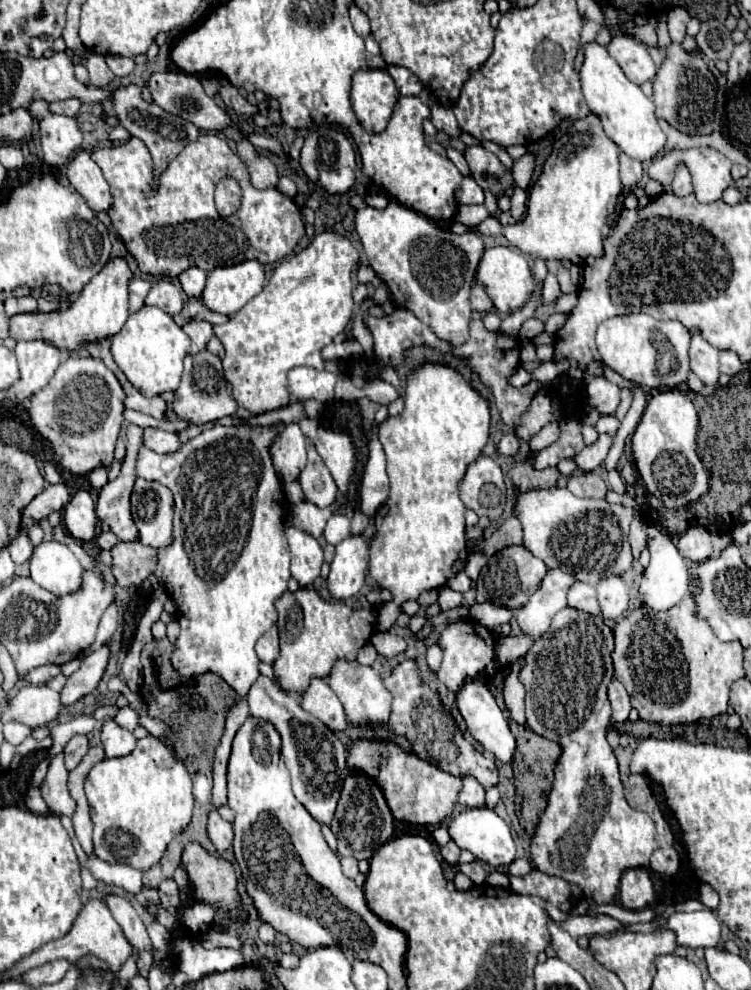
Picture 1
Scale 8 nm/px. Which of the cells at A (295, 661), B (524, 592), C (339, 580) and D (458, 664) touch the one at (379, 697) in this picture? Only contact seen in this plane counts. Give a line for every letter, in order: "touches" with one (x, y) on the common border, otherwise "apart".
A: touches (336, 662)
B: apart
C: apart
D: apart

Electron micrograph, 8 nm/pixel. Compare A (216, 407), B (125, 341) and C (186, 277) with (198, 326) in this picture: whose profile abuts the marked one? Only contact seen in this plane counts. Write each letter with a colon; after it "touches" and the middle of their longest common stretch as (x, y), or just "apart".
A: touches (196, 353)
B: touches (188, 337)
C: apart

